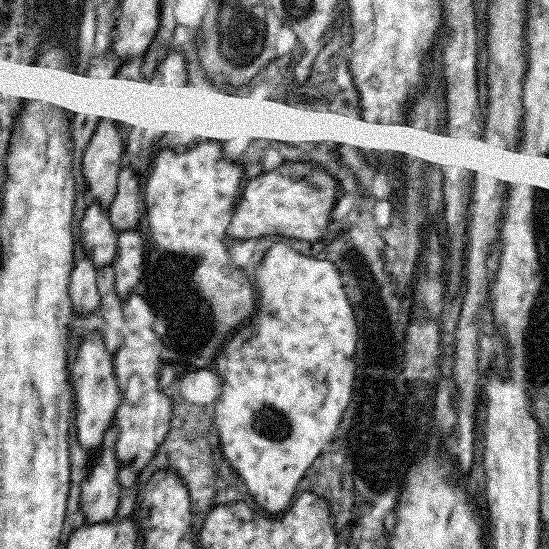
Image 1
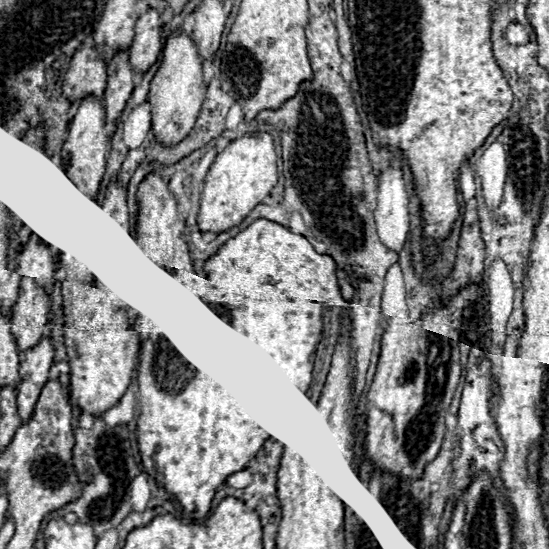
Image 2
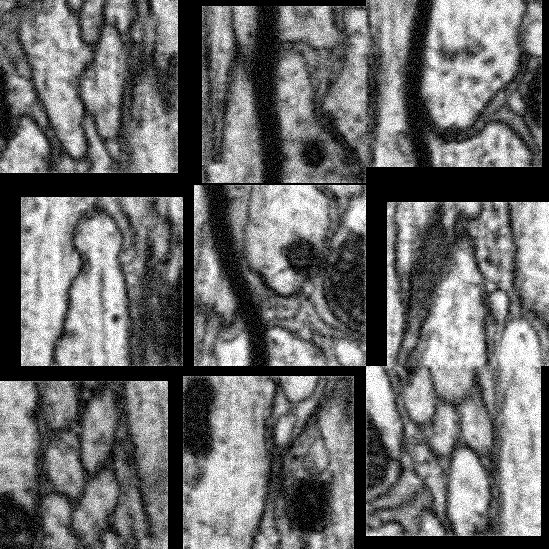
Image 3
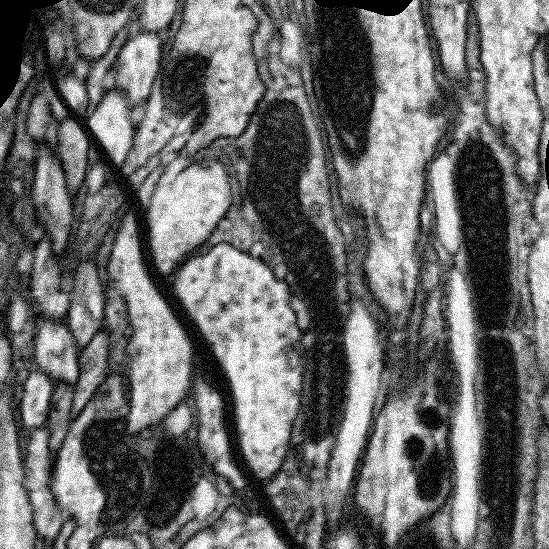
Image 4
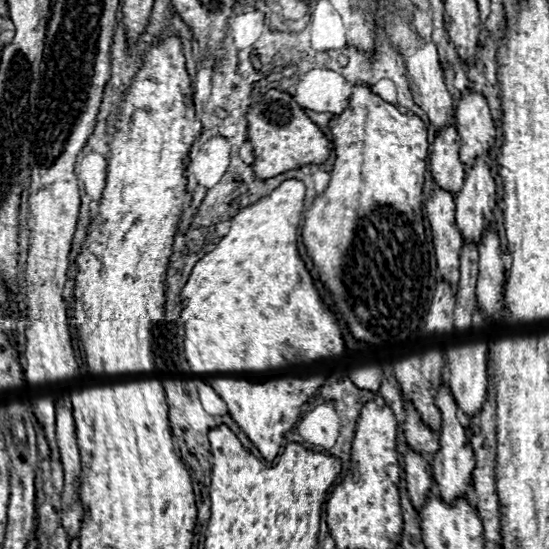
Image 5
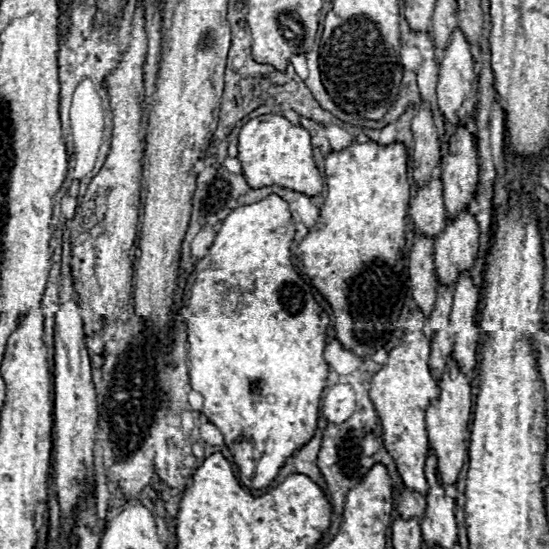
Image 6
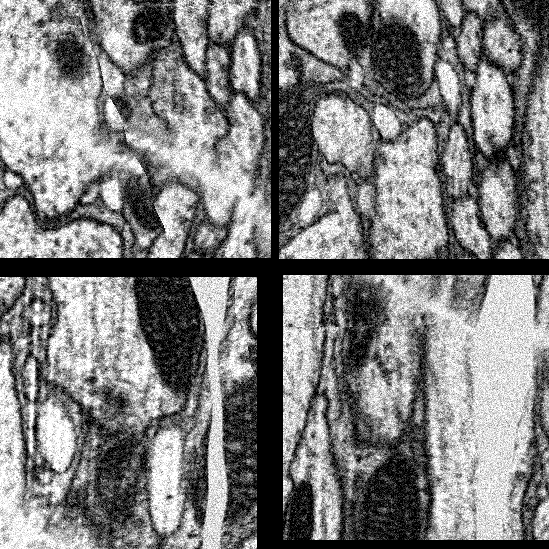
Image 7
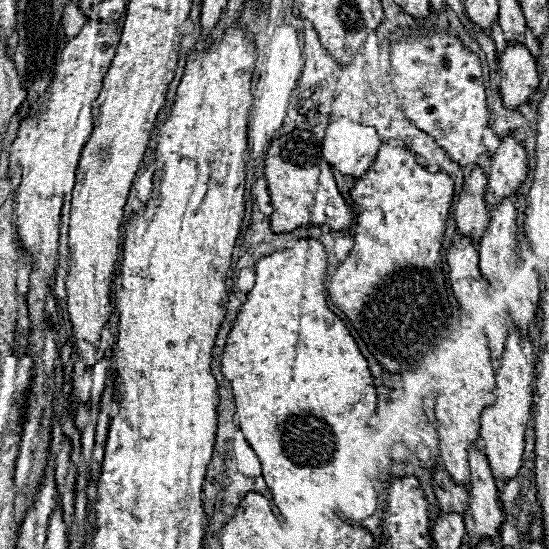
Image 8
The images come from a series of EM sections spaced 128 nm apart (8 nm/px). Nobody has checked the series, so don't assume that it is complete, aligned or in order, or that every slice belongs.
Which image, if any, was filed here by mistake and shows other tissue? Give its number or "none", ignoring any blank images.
none

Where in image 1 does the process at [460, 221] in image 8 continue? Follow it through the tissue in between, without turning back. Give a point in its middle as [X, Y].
[126, 212]

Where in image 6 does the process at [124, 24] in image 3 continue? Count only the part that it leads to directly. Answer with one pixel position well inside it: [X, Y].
[463, 319]

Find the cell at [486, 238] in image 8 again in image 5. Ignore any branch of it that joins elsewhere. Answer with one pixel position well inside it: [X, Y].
[474, 209]

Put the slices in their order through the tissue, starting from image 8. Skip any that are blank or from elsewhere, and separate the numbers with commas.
8, 5, 1, 6, 3, 7, 2, 4

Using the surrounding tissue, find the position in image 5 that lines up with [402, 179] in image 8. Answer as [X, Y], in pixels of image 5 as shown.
[373, 108]

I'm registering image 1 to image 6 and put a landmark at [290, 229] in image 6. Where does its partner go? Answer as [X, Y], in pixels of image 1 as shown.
[254, 280]

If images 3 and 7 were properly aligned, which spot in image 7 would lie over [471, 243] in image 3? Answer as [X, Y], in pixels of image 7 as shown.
[13, 303]

